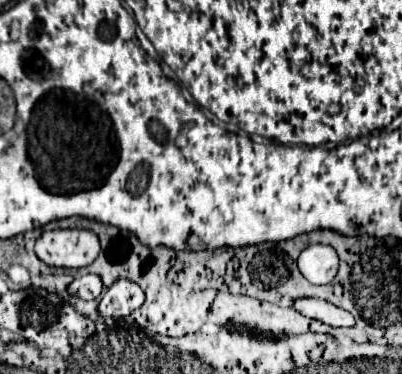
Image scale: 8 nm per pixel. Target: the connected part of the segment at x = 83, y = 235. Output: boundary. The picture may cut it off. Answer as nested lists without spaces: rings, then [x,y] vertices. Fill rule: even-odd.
[[[65,228],[65,230],[43,230],[35,242],[39,260],[59,268],[83,268],[97,258],[101,244],[93,230]]]

